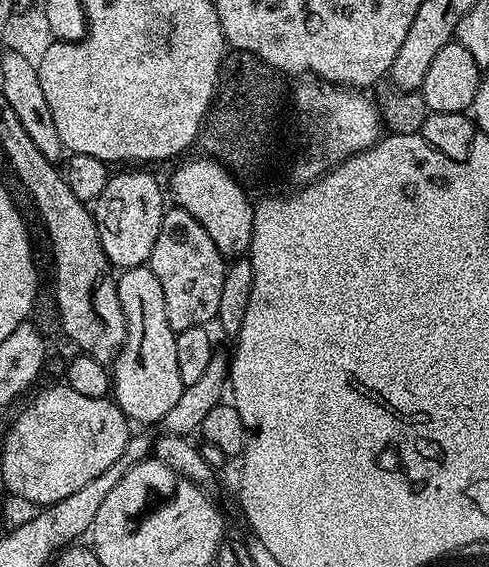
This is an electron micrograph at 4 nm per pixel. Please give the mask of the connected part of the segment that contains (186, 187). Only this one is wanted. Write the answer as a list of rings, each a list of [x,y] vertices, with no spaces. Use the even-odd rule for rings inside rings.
[[[214,158],[191,159],[175,171],[171,179],[174,202],[185,213],[189,213],[213,237],[213,245],[223,254],[224,260],[234,261],[246,256],[251,249],[253,217],[255,209],[252,200],[247,200],[244,184]]]

